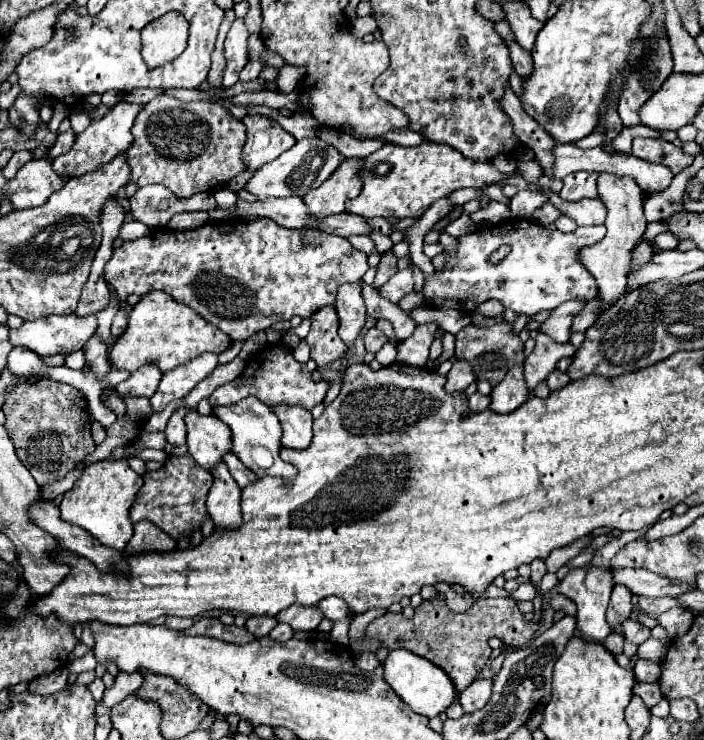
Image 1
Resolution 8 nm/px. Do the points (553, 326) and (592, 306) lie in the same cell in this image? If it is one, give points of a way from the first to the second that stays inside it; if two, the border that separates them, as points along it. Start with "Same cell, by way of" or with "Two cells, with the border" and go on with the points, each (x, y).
Two cells, with the border (571, 333), (571, 326), (573, 320), (575, 319), (575, 316), (578, 313), (580, 313), (582, 309), (584, 309), (584, 307), (586, 306), (586, 302)

